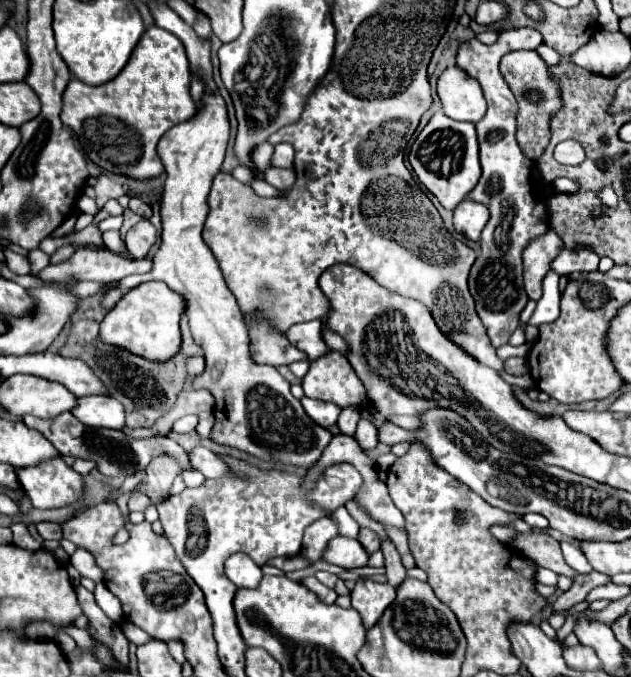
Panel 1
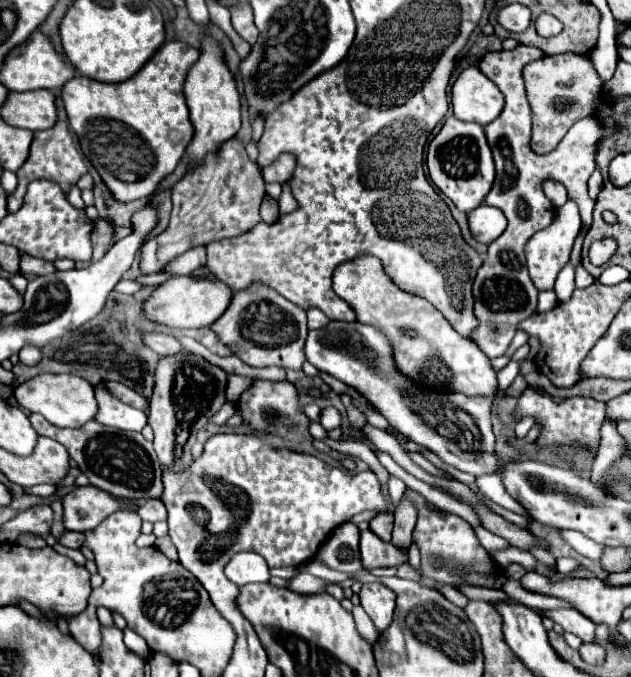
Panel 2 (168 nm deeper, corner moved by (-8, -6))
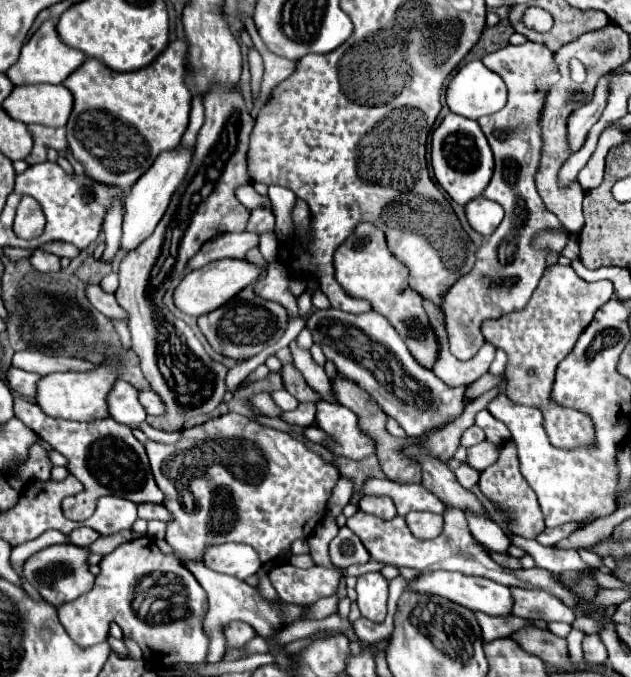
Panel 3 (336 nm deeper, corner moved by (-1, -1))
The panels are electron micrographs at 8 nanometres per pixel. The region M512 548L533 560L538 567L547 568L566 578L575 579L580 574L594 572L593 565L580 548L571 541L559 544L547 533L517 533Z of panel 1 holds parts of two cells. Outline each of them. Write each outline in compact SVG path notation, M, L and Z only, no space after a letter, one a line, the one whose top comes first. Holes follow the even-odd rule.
M540 531L528 534L517 533L517 539L513 541L512 548L533 560L538 567L552 570L557 575L571 579L580 576L580 573L563 559L558 541L547 533L543 534Z
M571 541L560 542L560 548L563 553L563 559L571 568L577 570L580 574L591 574L591 572L594 572L593 565L587 560L585 554Z

